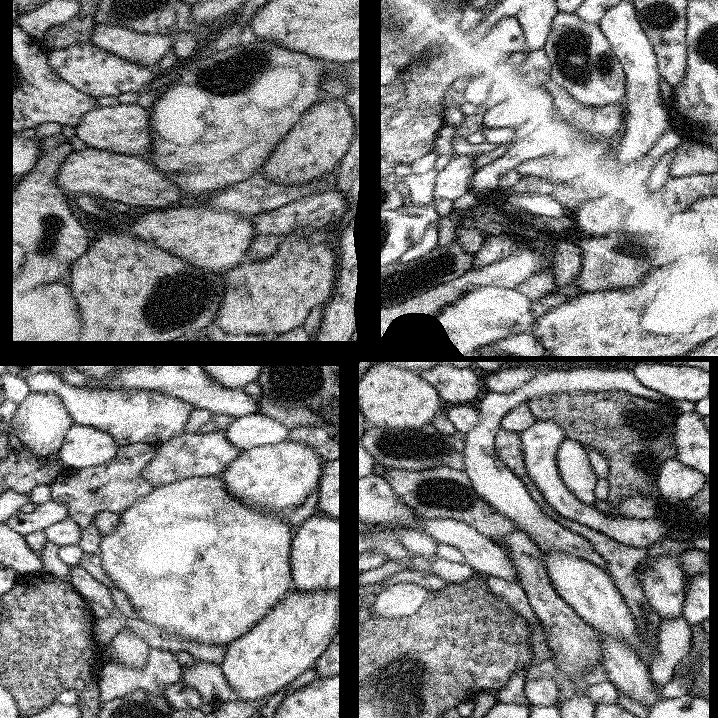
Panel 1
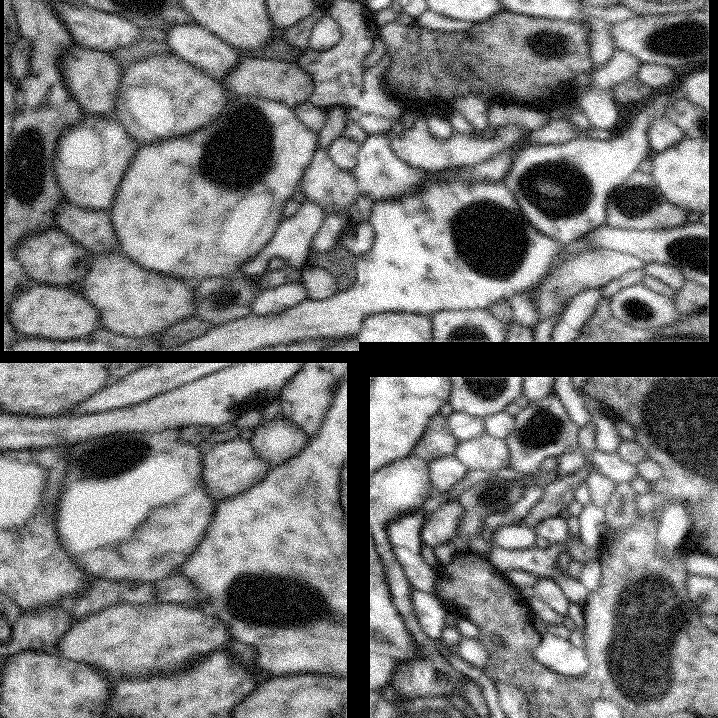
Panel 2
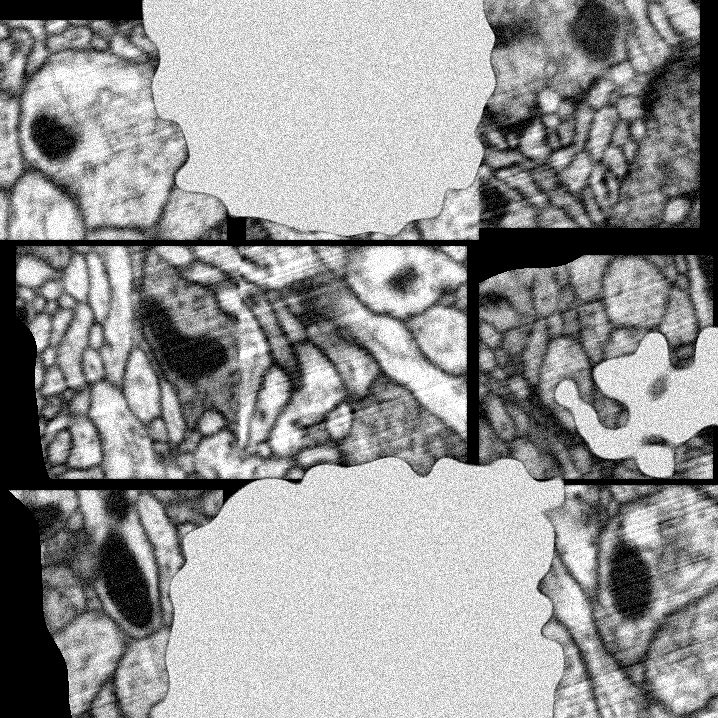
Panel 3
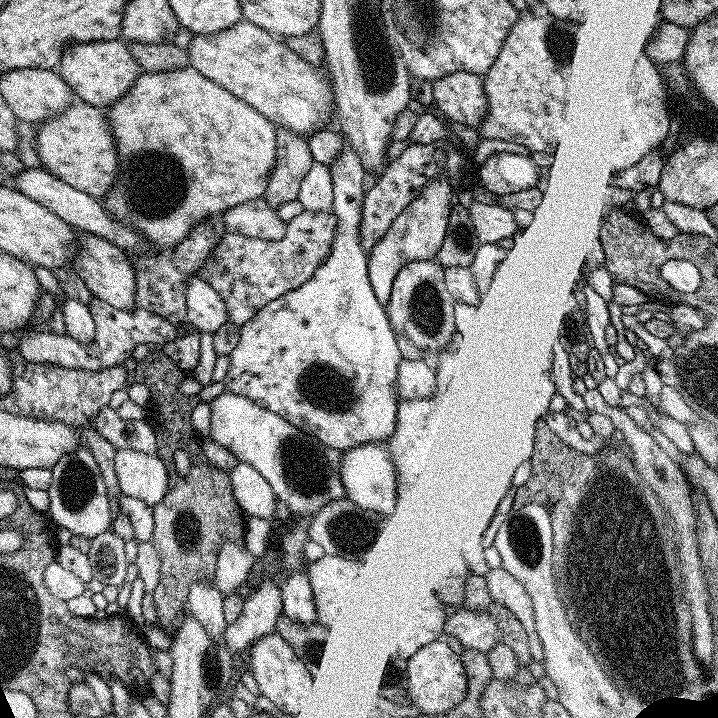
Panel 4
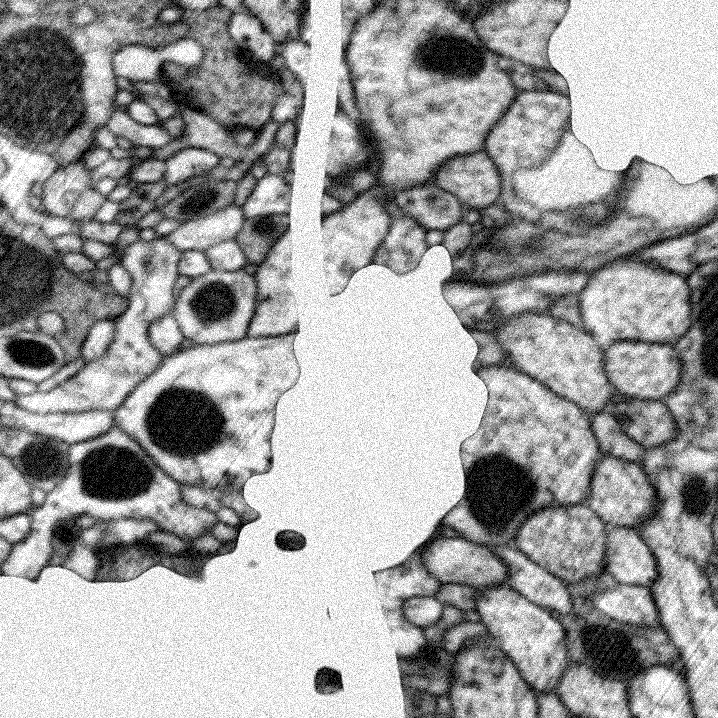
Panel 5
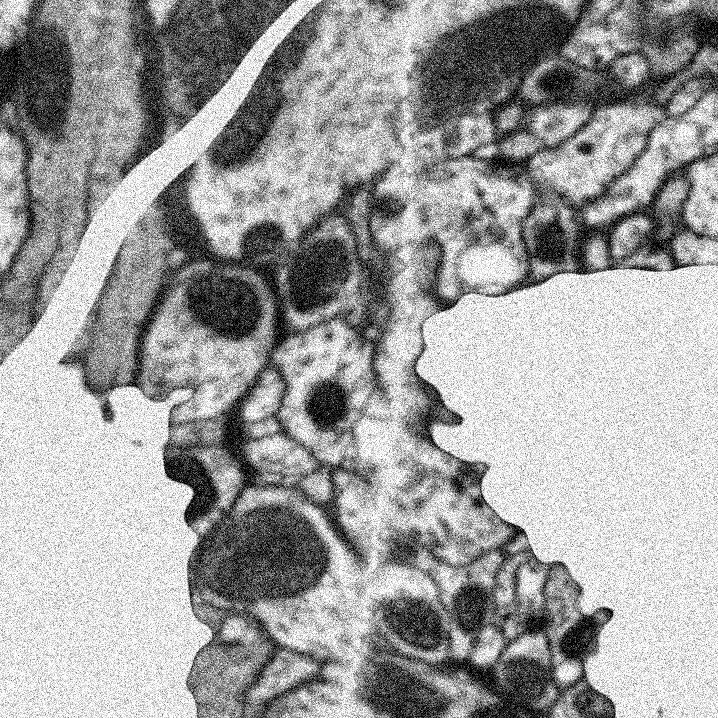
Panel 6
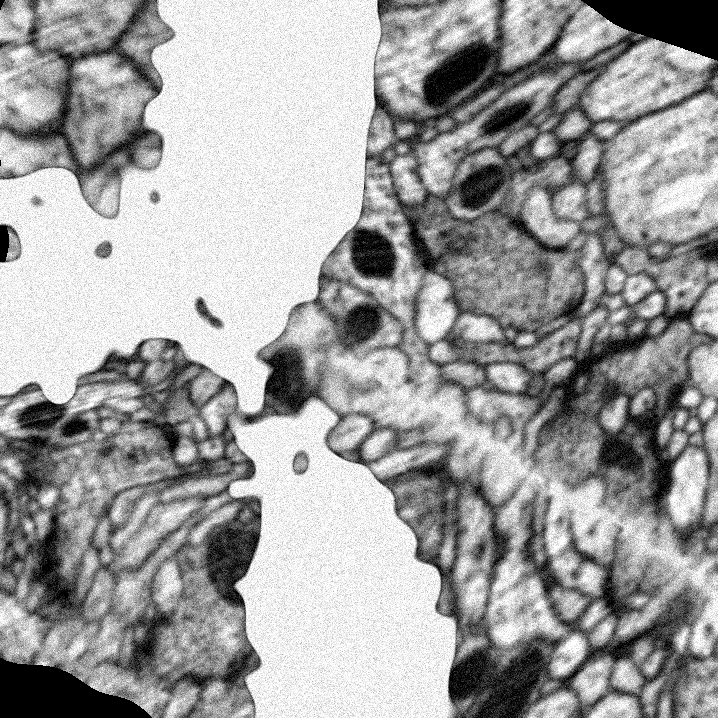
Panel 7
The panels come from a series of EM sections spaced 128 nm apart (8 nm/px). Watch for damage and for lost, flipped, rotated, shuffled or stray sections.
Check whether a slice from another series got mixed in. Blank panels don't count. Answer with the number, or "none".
6

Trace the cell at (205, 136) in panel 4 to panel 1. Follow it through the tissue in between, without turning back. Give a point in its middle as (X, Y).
(191, 564)

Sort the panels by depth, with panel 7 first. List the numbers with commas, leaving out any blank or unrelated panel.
7, 1, 3, 2, 5, 4

